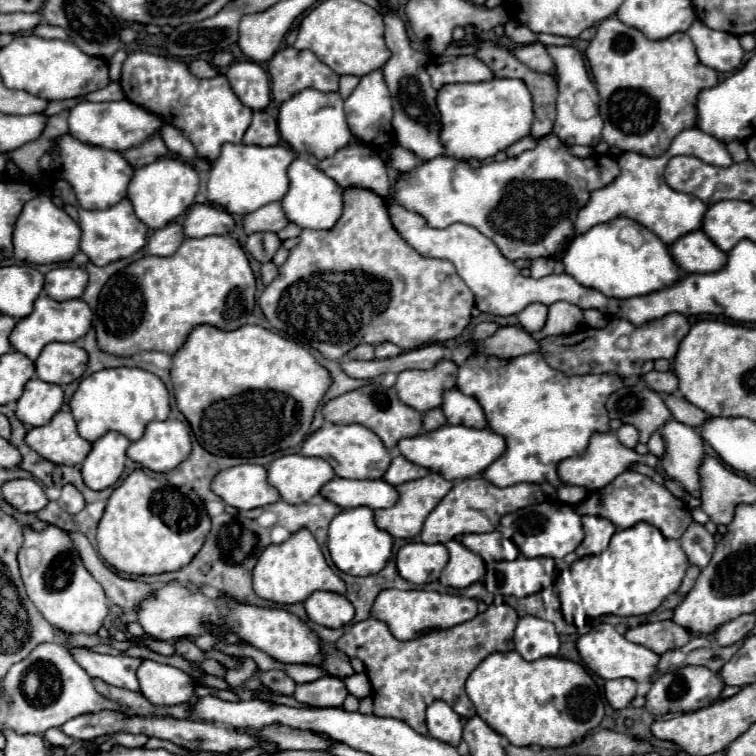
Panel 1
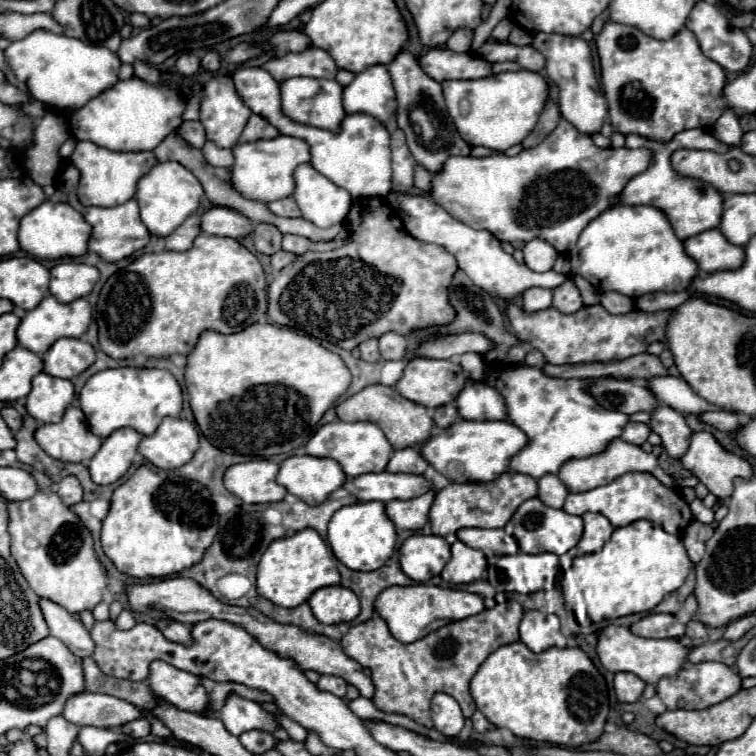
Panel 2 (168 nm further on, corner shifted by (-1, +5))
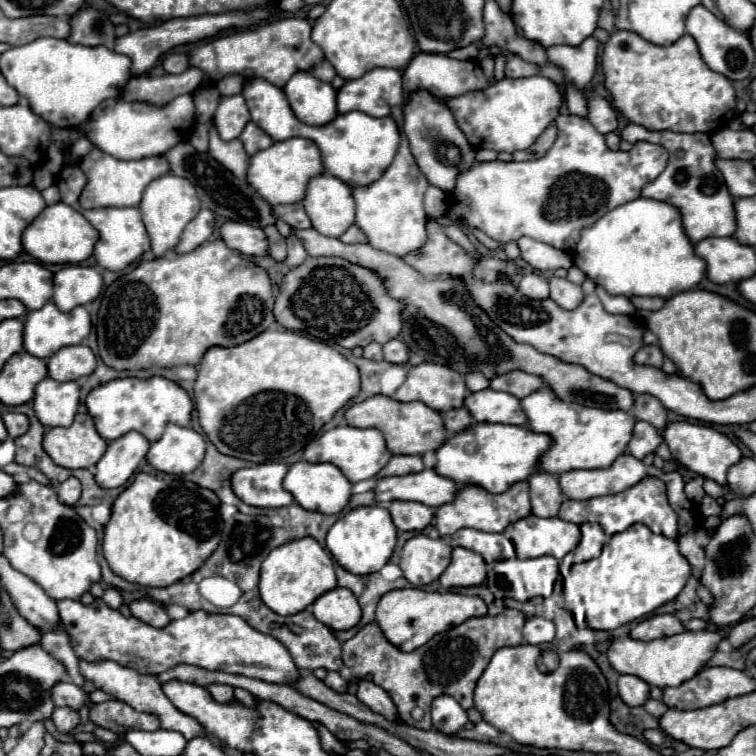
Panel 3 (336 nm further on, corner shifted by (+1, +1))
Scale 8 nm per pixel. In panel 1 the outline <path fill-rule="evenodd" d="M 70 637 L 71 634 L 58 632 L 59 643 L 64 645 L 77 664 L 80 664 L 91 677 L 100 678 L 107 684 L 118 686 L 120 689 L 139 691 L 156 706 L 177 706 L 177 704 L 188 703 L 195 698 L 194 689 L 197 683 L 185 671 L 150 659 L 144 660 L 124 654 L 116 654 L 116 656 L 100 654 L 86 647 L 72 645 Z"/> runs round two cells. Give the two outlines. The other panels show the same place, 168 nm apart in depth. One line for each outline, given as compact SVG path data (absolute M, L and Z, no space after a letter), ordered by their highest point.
M58 632L58 641L70 652L72 658L80 664L88 675L100 678L111 686L120 689L139 691L137 668L142 658L130 657L124 654L100 654L86 647L74 646L69 640L71 634Z
M143 659L137 668L139 692L156 706L177 706L195 698L197 683L185 671Z

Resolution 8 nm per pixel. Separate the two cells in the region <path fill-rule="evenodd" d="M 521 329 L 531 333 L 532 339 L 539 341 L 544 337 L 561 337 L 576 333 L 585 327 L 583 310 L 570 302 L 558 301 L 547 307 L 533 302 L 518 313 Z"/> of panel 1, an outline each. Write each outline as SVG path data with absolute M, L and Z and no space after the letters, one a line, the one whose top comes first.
M558 301L549 306L544 328L531 333L532 339L539 341L544 337L561 337L576 333L580 327L585 327L583 310L570 302Z
M533 302L526 306L522 312L518 313L518 322L521 329L529 333L538 332L545 326L549 307L539 302Z

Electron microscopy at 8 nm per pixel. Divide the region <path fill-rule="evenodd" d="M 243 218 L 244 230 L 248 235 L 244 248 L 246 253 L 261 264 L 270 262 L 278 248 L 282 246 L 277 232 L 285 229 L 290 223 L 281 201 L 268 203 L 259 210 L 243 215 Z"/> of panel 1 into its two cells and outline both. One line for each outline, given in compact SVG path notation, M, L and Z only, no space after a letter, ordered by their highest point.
M281 201L271 202L259 210L243 215L244 230L247 235L260 232L280 232L290 223L284 213Z
M260 232L248 235L245 251L256 259L257 262L265 264L270 262L282 246L282 241L276 232Z

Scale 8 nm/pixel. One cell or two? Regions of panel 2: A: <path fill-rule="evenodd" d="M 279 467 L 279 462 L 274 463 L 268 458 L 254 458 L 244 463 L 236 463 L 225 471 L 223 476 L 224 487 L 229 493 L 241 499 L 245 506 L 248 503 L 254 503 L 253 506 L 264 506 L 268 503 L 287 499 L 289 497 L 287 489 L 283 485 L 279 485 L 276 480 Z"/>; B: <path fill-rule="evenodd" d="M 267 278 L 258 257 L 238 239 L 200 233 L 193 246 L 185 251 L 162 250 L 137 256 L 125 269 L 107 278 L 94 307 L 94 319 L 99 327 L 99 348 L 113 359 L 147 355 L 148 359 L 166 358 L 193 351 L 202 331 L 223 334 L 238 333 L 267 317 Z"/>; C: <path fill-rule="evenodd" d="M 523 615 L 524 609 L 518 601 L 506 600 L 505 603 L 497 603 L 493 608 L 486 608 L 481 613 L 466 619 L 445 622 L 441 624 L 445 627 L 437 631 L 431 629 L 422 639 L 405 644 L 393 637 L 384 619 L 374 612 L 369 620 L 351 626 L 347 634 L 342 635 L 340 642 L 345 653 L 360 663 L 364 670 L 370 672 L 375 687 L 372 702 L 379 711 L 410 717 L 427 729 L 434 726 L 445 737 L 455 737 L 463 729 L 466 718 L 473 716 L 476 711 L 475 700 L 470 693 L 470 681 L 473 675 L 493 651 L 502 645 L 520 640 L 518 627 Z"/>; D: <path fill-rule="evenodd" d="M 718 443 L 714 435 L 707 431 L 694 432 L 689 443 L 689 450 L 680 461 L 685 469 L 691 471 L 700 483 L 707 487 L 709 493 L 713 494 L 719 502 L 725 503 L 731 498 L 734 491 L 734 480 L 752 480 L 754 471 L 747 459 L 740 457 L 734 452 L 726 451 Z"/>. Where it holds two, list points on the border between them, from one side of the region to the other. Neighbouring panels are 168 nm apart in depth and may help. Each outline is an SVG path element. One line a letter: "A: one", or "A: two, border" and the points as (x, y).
A: one
B: one
C: two, border (465, 718), (460, 706), (448, 694), (437, 692), (429, 702), (429, 715), (432, 725)
D: one

